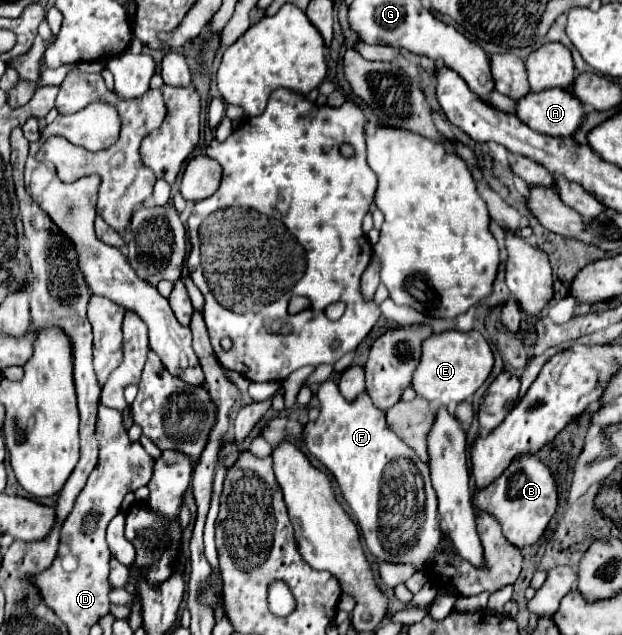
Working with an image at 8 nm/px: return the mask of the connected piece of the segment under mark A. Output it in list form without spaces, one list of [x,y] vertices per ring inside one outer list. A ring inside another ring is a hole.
[[[564,89],[528,93],[528,97],[516,101],[516,115],[530,129],[552,137],[572,137],[586,121],[584,105]]]

